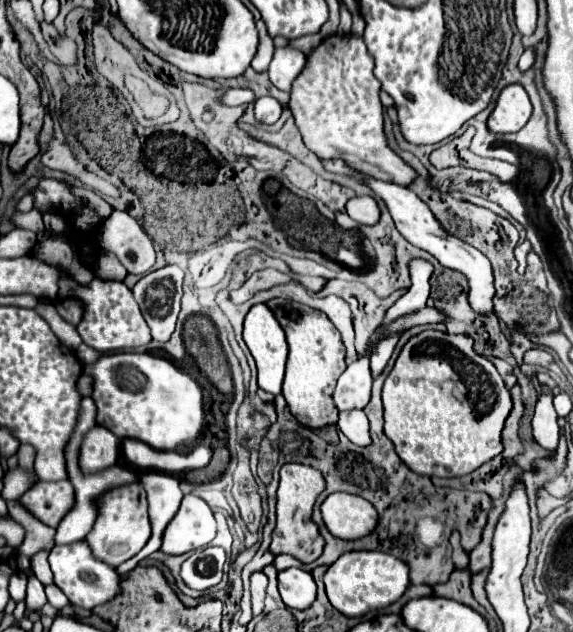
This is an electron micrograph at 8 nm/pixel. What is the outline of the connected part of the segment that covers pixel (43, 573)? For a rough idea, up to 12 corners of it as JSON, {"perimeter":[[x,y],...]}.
{"perimeter":[[40,550],[32,558],[32,570],[42,584],[54,584],[48,554]]}

